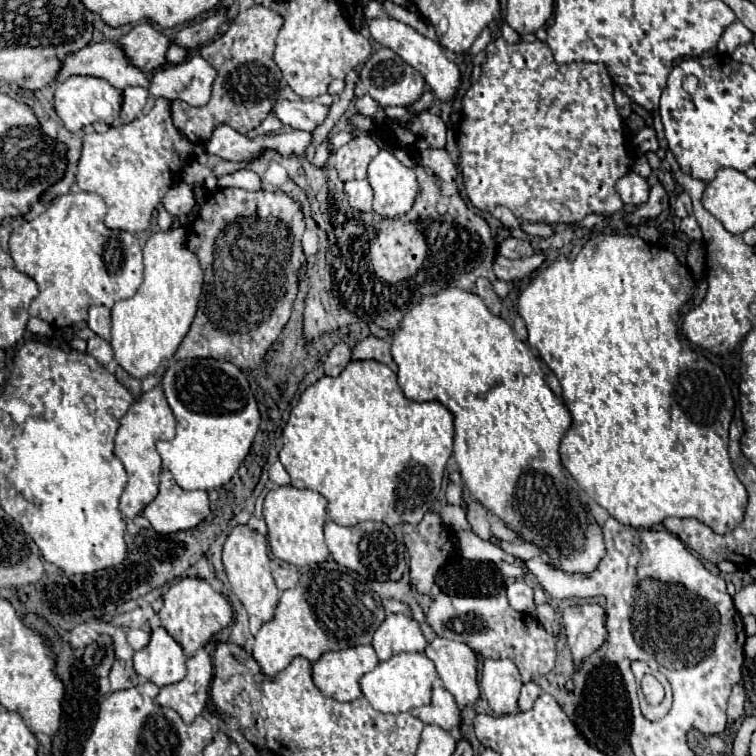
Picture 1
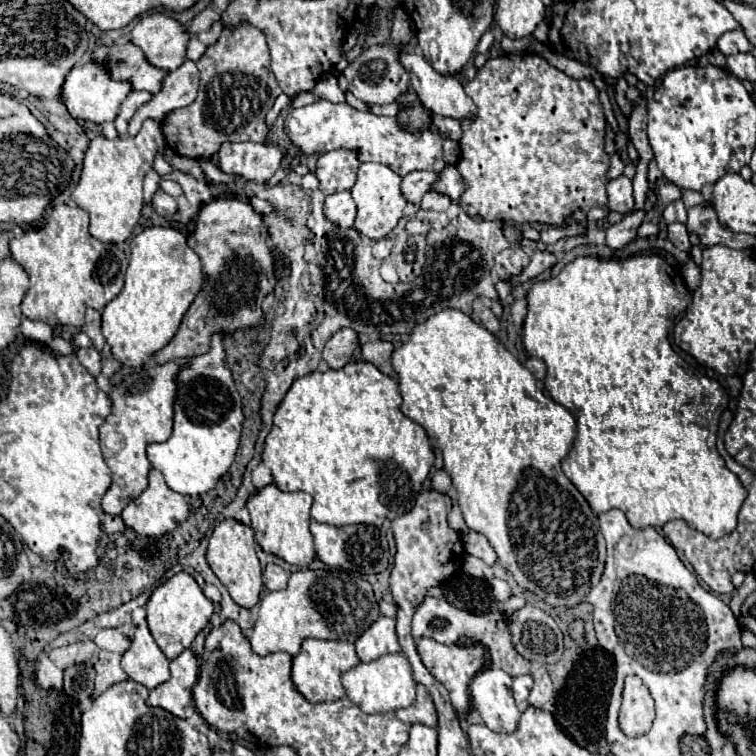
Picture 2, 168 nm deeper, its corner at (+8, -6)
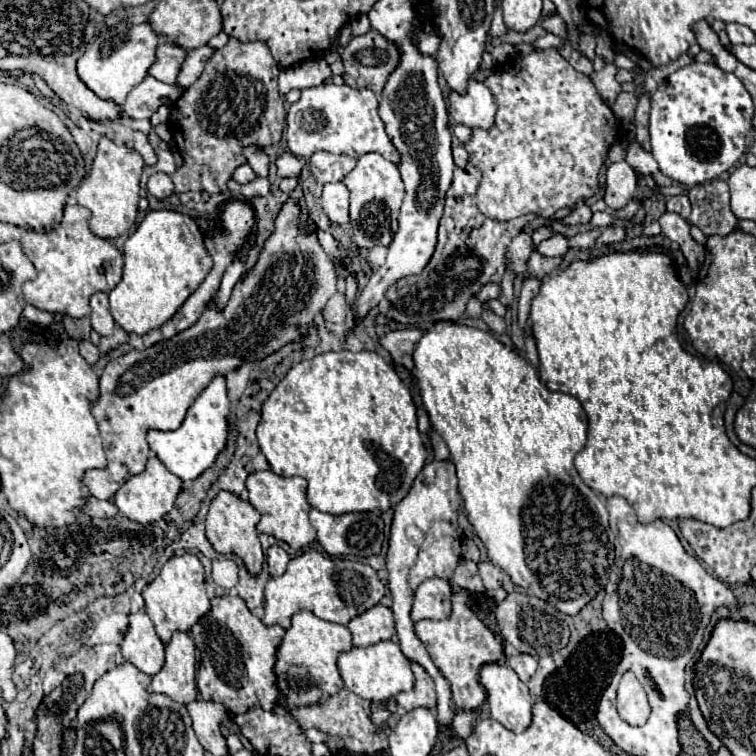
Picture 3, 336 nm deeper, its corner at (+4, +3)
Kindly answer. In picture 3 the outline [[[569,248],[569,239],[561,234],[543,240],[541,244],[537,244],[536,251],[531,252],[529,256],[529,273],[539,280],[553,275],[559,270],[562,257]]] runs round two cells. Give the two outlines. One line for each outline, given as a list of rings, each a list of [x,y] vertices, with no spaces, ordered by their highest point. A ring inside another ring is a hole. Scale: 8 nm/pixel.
[[[555,234],[551,238],[543,240],[541,244],[537,244],[536,252],[545,257],[562,258],[569,248],[569,239],[564,235]]]
[[[531,252],[529,256],[529,273],[532,277],[543,280],[549,275],[556,273],[562,262],[562,258],[541,256],[539,252]]]

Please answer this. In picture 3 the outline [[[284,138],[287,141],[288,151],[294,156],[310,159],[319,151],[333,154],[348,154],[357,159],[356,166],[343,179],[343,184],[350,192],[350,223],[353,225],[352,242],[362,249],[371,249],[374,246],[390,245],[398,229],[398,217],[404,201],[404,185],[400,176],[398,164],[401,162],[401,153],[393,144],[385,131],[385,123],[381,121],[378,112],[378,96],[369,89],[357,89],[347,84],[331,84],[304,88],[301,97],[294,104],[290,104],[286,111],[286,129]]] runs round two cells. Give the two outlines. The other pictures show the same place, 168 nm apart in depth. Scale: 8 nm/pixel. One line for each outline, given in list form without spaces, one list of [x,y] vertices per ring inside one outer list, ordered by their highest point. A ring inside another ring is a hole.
[[[331,84],[304,88],[301,97],[290,104],[286,111],[286,129],[284,138],[288,151],[294,156],[310,159],[319,151],[333,154],[348,154],[355,159],[376,152],[393,162],[400,164],[401,153],[385,131],[385,123],[378,112],[378,96],[369,89],[357,89],[347,84]]]
[[[370,152],[357,159],[356,166],[342,182],[350,192],[350,223],[353,225],[352,242],[362,249],[371,249],[378,244],[390,245],[394,234],[397,233],[398,217],[405,194],[398,165],[385,159],[382,154]]]

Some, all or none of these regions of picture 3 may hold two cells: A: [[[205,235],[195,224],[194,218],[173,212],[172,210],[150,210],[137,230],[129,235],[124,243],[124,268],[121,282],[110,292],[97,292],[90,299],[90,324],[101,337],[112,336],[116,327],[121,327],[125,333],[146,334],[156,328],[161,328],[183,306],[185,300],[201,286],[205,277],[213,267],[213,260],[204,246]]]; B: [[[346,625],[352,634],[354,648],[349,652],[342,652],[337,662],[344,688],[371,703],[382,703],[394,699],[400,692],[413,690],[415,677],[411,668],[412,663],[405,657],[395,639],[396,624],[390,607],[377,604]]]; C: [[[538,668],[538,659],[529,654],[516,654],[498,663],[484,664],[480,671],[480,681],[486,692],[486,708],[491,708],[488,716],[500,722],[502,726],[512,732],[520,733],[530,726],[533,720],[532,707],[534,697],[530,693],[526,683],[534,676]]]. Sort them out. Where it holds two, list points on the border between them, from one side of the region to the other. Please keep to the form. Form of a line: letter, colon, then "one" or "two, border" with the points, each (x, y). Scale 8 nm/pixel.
A: two, border (108, 293), (108, 312), (117, 325)
B: two, border (394, 639), (391, 638), (371, 645), (354, 647)
C: two, border (504, 660), (514, 672), (525, 683)

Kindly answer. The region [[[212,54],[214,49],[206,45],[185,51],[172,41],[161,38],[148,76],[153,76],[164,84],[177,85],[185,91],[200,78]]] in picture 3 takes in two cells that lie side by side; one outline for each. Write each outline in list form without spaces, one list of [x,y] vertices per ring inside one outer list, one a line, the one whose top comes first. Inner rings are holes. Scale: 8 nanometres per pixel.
[[[164,38],[158,42],[155,52],[155,62],[148,70],[148,76],[157,78],[164,84],[174,84],[179,70],[185,61],[187,51]]]
[[[206,45],[188,50],[185,61],[179,70],[175,85],[185,91],[186,88],[194,84],[200,78],[209,58],[212,58],[212,54],[214,54],[214,49]]]

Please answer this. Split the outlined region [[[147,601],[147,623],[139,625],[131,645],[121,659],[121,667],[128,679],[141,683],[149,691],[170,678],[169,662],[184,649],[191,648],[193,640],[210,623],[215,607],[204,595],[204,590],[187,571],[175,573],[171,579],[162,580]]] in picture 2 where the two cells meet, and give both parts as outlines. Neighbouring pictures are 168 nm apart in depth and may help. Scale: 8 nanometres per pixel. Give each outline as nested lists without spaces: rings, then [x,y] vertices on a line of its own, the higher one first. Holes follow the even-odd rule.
[[[187,571],[175,573],[171,579],[162,580],[147,601],[147,623],[153,639],[167,659],[175,659],[184,649],[191,648],[193,640],[210,623],[215,607],[204,595],[204,590]]]
[[[139,625],[129,649],[123,653],[121,667],[128,679],[150,691],[170,678],[169,662],[151,636],[148,625]]]

